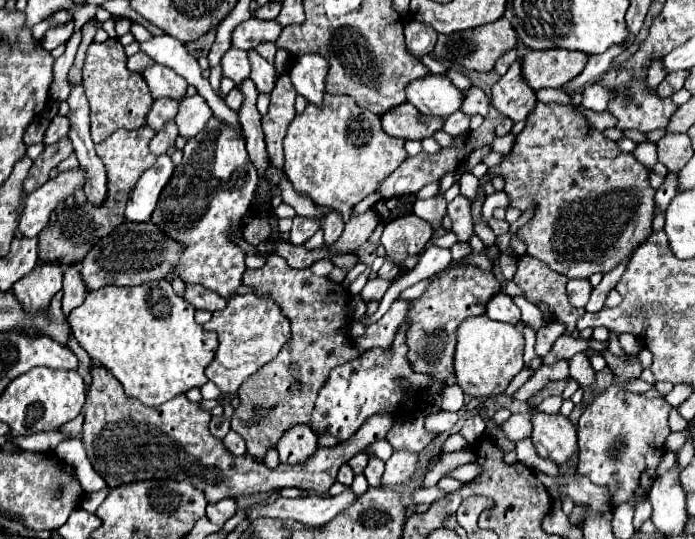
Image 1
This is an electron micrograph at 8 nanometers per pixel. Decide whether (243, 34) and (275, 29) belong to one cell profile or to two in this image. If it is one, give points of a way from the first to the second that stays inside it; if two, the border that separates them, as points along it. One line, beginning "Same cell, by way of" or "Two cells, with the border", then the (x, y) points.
Same cell, by way of (258, 28)

